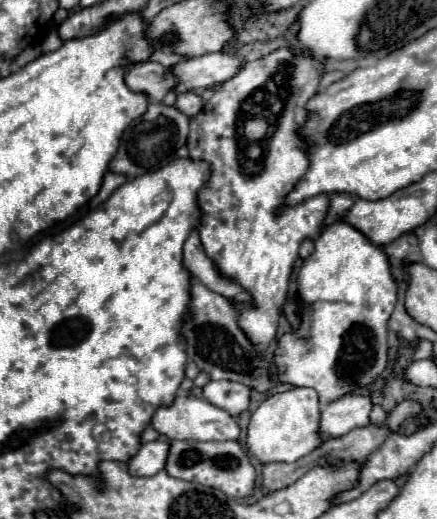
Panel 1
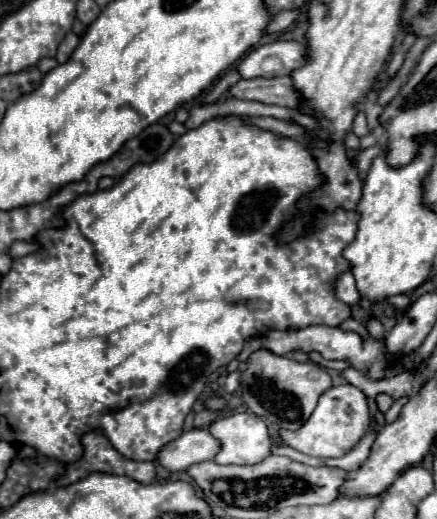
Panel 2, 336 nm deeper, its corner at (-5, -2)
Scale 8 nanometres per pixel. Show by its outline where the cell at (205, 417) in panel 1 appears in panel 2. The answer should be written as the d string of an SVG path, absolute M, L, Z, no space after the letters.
M252 412L220 416L208 426L220 442L218 464L258 464L270 454L270 436L264 420Z

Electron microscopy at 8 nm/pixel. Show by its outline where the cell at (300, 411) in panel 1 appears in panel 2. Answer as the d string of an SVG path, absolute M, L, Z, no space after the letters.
M344 384L344 386L332 386L320 396L316 410L312 412L310 420L300 426L300 430L280 428L278 436L284 444L308 456L338 458L338 456L344 456L364 436L368 424L370 424L368 422L368 400L364 392L352 384Z

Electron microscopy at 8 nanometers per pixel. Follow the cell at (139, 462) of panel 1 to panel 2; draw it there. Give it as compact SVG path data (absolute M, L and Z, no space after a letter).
M188 430L176 440L162 446L158 452L158 462L170 472L182 472L196 462L212 460L220 450L218 440L208 430Z

